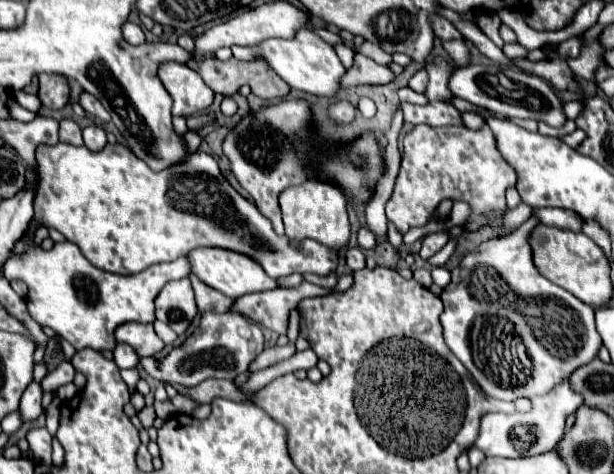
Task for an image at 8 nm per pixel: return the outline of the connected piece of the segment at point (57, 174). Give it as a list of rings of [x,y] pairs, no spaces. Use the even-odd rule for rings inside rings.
[[[58,142],[58,146],[42,144],[36,150],[40,186],[36,194],[36,212],[44,216],[44,226],[56,228],[66,240],[76,242],[82,254],[98,268],[114,274],[132,276],[158,262],[170,262],[186,256],[194,248],[224,248],[240,252],[256,260],[264,272],[278,280],[288,274],[322,274],[336,270],[336,250],[326,248],[316,240],[290,240],[278,236],[272,230],[270,220],[246,198],[242,198],[230,182],[222,176],[218,162],[206,152],[188,154],[182,162],[168,166],[166,170],[154,172],[140,158],[132,156],[126,146],[106,144],[100,152],[90,152],[86,146],[70,146]],[[214,226],[228,234],[228,240],[214,240]]]

